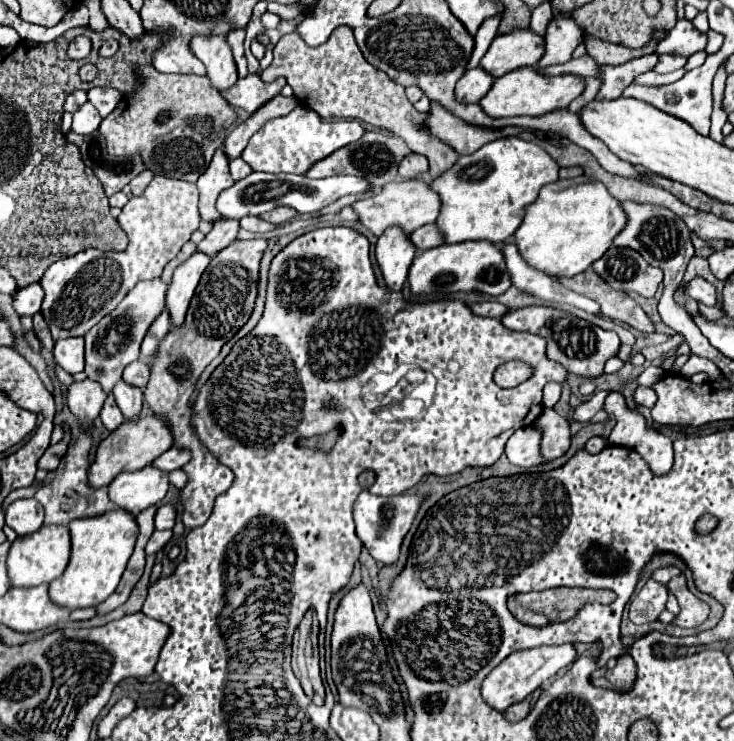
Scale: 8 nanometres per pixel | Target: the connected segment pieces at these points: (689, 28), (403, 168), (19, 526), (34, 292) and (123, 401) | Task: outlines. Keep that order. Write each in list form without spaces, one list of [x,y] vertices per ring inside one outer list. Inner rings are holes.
[[[683,19],[683,21],[677,21],[677,25],[669,31],[669,35],[659,43],[657,55],[663,55],[663,53],[693,55],[697,51],[703,51],[705,43],[707,43],[707,35],[695,33],[693,23]]]
[[[409,155],[401,161],[399,165],[399,175],[403,179],[413,179],[413,177],[419,177],[419,175],[425,175],[427,173],[427,159],[423,155]]]
[[[19,499],[7,507],[5,523],[21,537],[37,531],[43,525],[43,515],[45,513],[37,499]]]
[[[33,283],[29,287],[23,287],[19,289],[15,295],[13,295],[13,307],[15,311],[23,317],[23,315],[35,315],[41,311],[41,303],[43,303],[43,289],[39,283]]]
[[[123,379],[117,381],[117,385],[113,387],[113,397],[119,405],[119,409],[125,415],[125,421],[133,419],[139,415],[141,411],[141,401],[143,401],[143,387],[135,387],[135,385],[127,385]]]

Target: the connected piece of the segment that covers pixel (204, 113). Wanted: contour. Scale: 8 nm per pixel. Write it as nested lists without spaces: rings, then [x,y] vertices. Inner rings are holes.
[[[137,65],[133,71],[137,75],[135,91],[125,95],[99,127],[107,139],[107,153],[133,155],[139,151],[153,173],[195,183],[209,167],[213,153],[223,147],[227,127],[235,123],[237,113],[207,77],[165,75],[147,65]]]

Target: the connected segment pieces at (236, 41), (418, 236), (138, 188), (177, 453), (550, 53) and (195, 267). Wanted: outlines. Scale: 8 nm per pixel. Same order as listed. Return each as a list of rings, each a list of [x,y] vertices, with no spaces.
[[[231,29],[227,33],[227,43],[233,49],[233,57],[239,67],[239,77],[247,75],[247,59],[243,55],[243,39],[245,39],[245,29]]]
[[[435,223],[425,225],[425,227],[417,229],[417,231],[413,231],[409,237],[411,237],[413,245],[417,247],[417,251],[433,249],[433,247],[439,247],[439,245],[443,245],[443,243],[445,243],[445,237],[441,237],[441,231],[437,229],[437,225],[435,225]]]
[[[143,171],[143,173],[139,173],[135,179],[131,179],[131,193],[135,195],[135,197],[139,197],[139,195],[143,195],[143,191],[145,191],[145,187],[151,183],[151,179],[153,179],[153,173],[151,171]]]
[[[173,445],[171,449],[167,449],[161,457],[157,457],[153,461],[153,467],[163,469],[163,471],[175,471],[175,469],[181,469],[185,463],[189,463],[189,457],[191,457],[191,453],[187,449]]]
[[[553,17],[545,31],[545,55],[539,67],[567,63],[573,49],[583,41],[583,32],[572,18]]]
[[[193,253],[183,265],[179,265],[175,269],[173,281],[171,281],[171,285],[167,289],[167,297],[165,297],[165,305],[167,305],[173,329],[183,325],[189,301],[191,301],[195,287],[201,279],[205,267],[209,265],[209,261],[211,259],[205,253]]]

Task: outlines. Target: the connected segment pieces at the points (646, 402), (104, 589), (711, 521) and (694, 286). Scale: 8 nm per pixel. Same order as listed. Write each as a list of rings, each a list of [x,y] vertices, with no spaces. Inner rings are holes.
[[[637,387],[635,393],[633,393],[633,401],[637,405],[643,405],[643,407],[651,409],[655,405],[655,401],[657,401],[657,395],[655,395],[655,391],[651,387]]]
[[[111,509],[109,513],[103,513],[101,517],[89,517],[89,521],[71,521],[69,531],[71,531],[71,561],[69,561],[65,573],[49,585],[49,595],[51,595],[53,603],[57,603],[61,607],[69,607],[69,609],[99,605],[117,589],[119,579],[133,553],[133,545],[135,545],[137,533],[139,533],[135,515],[123,513],[123,509]]]
[[[705,515],[701,517],[701,521],[697,521],[695,531],[699,531],[699,535],[705,535],[705,533],[711,533],[715,527],[717,527],[717,519],[713,515]]]
[[[701,277],[693,279],[693,281],[685,287],[685,291],[687,291],[687,295],[689,295],[691,299],[695,299],[695,301],[699,301],[699,303],[705,303],[705,305],[709,305],[709,307],[713,307],[713,305],[717,303],[715,285],[707,283],[707,281],[701,279]]]

